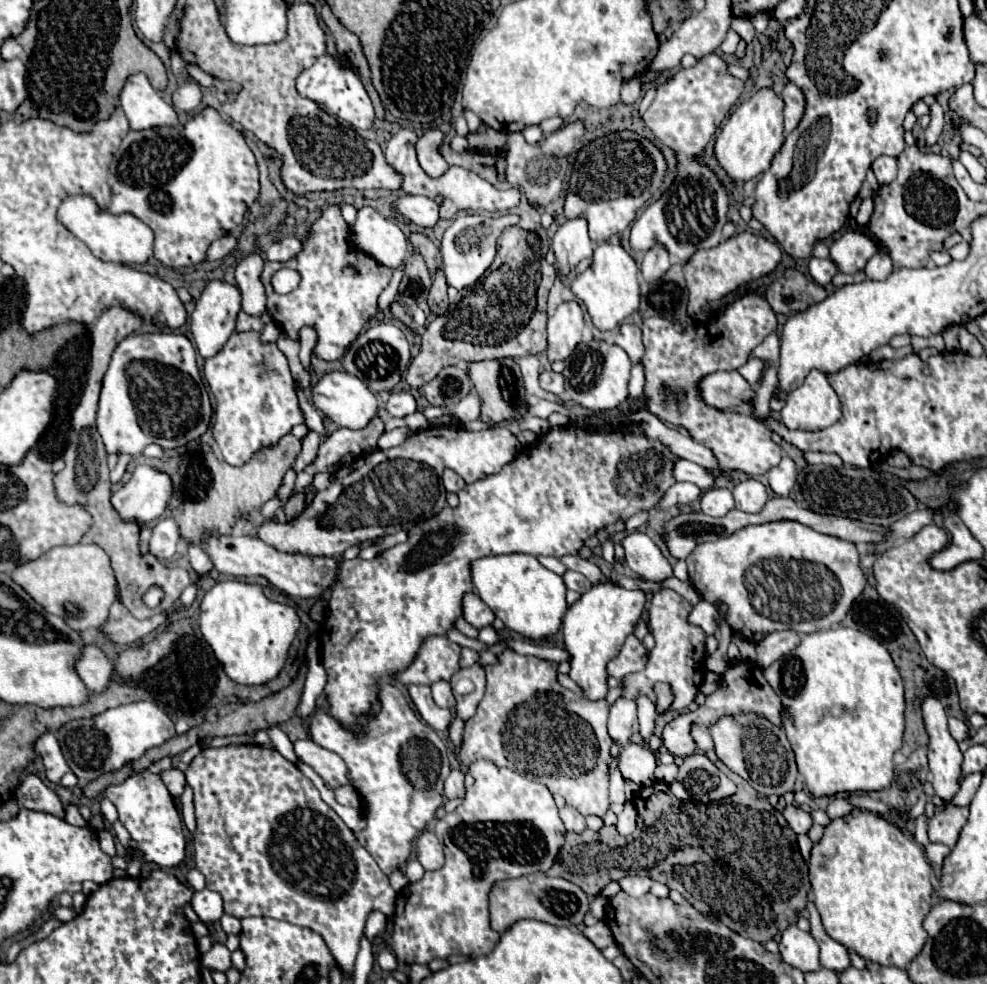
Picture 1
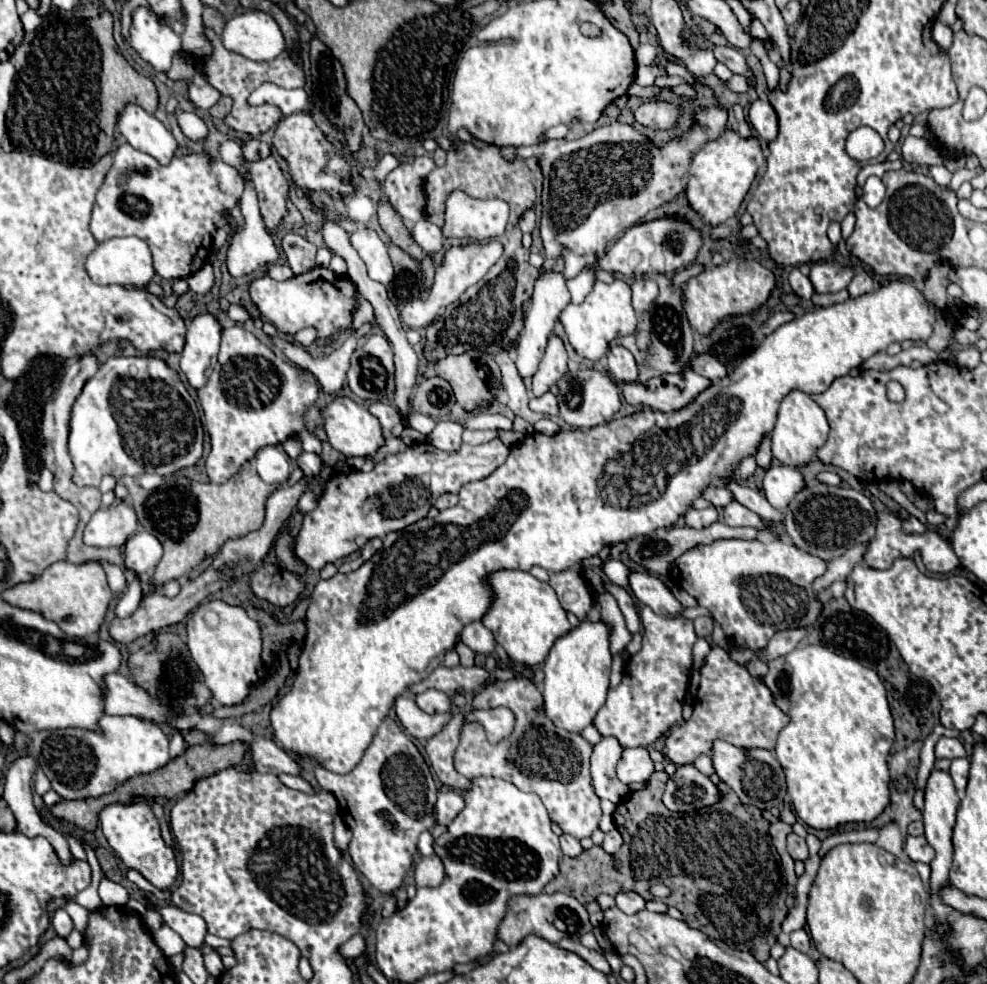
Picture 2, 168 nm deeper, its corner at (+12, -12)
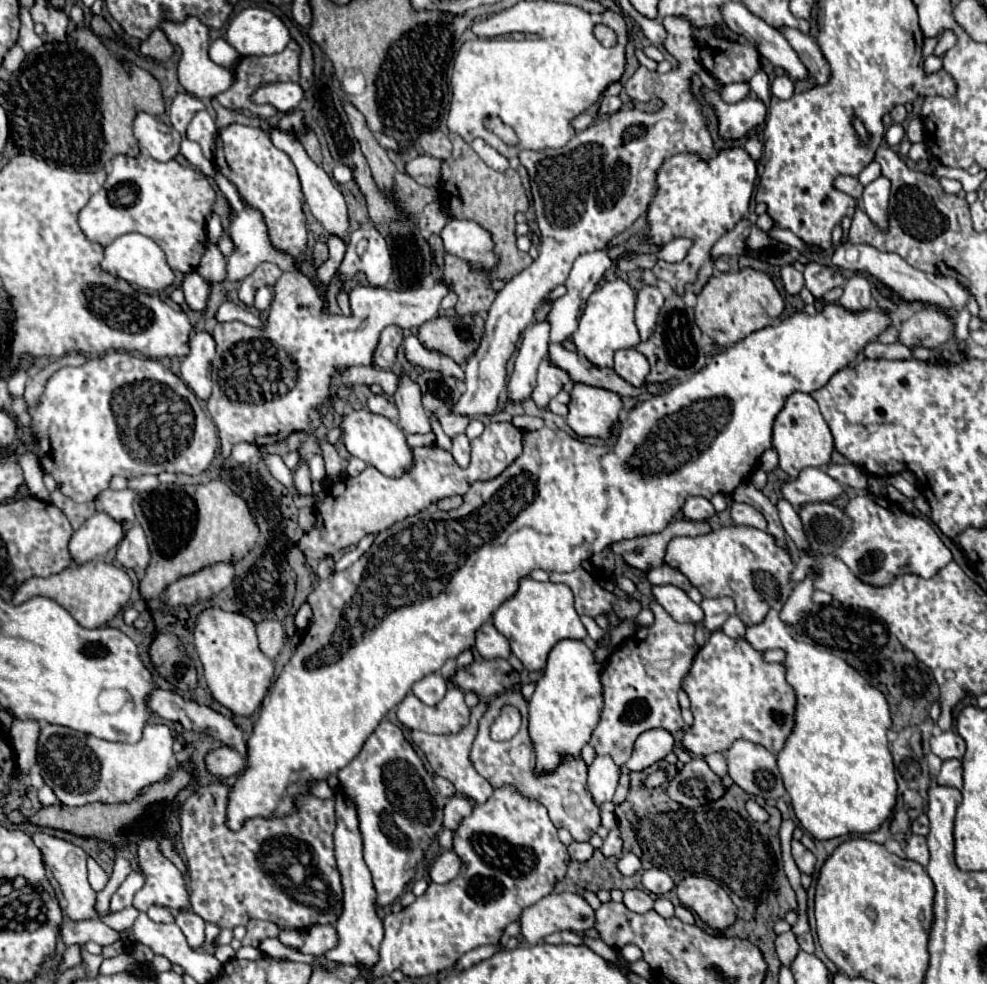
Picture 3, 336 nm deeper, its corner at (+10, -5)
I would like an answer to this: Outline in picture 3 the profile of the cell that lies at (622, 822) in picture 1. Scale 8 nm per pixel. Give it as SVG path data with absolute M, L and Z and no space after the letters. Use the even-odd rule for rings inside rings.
M611 829L609 835L605 837L605 843L601 847L601 853L605 857L615 857L615 855L621 855L621 833L619 829Z

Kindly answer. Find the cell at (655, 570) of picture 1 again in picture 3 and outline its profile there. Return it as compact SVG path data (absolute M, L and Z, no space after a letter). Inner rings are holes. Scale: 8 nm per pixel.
M663 585L663 587L653 587L653 595L657 603L677 621L677 623L693 623L699 625L703 623L703 609L693 603L685 591L673 585Z

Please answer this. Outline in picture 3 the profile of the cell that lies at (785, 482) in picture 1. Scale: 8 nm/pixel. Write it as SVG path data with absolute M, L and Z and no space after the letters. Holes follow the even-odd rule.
M803 469L797 481L783 485L783 495L793 507L813 501L835 501L843 493L843 485L829 477L823 469Z

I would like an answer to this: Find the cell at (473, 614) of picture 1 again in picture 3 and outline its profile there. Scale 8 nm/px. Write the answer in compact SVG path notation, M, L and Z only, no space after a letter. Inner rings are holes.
M485 623L479 631L477 631L477 643L475 643L479 655L483 659L509 659L511 655L511 647L507 637L503 637L493 623Z

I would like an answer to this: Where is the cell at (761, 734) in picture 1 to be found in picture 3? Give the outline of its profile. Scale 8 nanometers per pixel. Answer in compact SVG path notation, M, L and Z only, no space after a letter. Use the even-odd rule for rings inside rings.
M735 741L727 751L729 777L747 793L779 799L785 793L775 755L751 741Z

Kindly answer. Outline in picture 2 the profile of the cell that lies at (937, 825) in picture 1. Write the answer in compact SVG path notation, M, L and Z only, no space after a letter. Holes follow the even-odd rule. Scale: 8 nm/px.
M907 836L905 852L915 862L931 862L935 858L935 850L929 846L925 836Z

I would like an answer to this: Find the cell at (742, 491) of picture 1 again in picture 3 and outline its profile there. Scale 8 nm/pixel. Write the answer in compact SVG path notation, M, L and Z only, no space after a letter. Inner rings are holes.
M733 503L731 505L731 517L733 517L735 525L747 525L747 527L755 527L761 531L767 529L765 517L755 507L751 507L747 503Z

